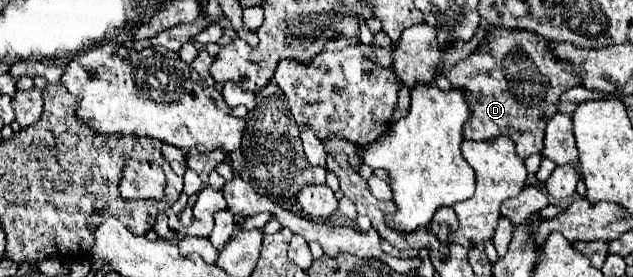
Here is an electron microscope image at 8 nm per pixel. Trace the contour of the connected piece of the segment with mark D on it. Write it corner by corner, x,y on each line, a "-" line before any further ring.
483,23
483,25
489,27
491,31
481,43
481,47
477,49
477,53
473,53
465,61
459,61
453,69
449,69
449,73
443,73
443,75
451,81
451,85
469,91
469,105
471,105
473,117
463,127
465,139
483,141
483,139
493,139
495,133
507,135
515,141
517,155
527,159
533,153
541,153
545,125
557,111
559,95
571,89
573,85
579,85
579,77
569,69
569,65
563,65
549,53
549,45
545,45
547,41
541,35
531,31
517,31
509,27
495,27
489,23

